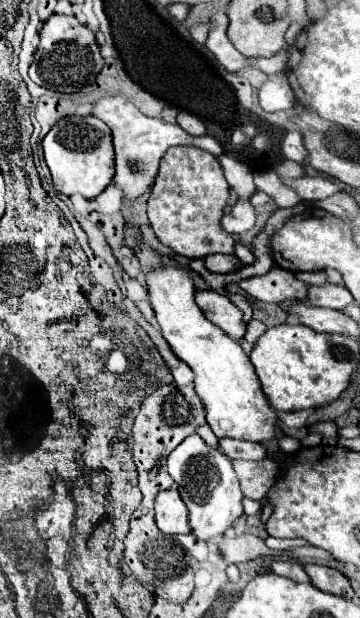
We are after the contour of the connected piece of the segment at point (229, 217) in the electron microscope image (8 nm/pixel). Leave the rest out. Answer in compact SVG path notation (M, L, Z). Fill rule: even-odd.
M237 201L231 212L221 217L221 227L230 234L241 234L255 225L255 209L249 201Z

